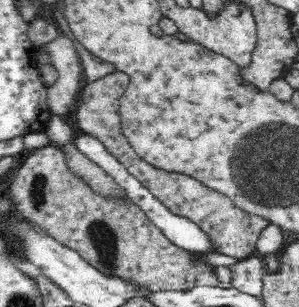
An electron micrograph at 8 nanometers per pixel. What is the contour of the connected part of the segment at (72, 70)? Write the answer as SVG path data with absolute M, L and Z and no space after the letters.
M61 34L59 39L47 43L47 46L53 52L53 66L57 68L59 77L53 85L47 86L46 106L49 113L64 116L78 103L77 97L81 91L79 56L69 34Z

